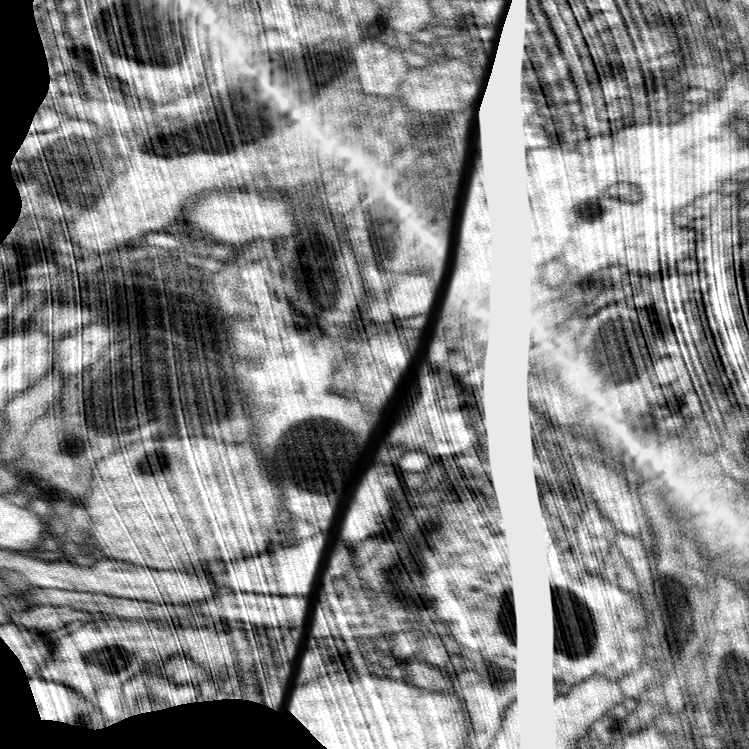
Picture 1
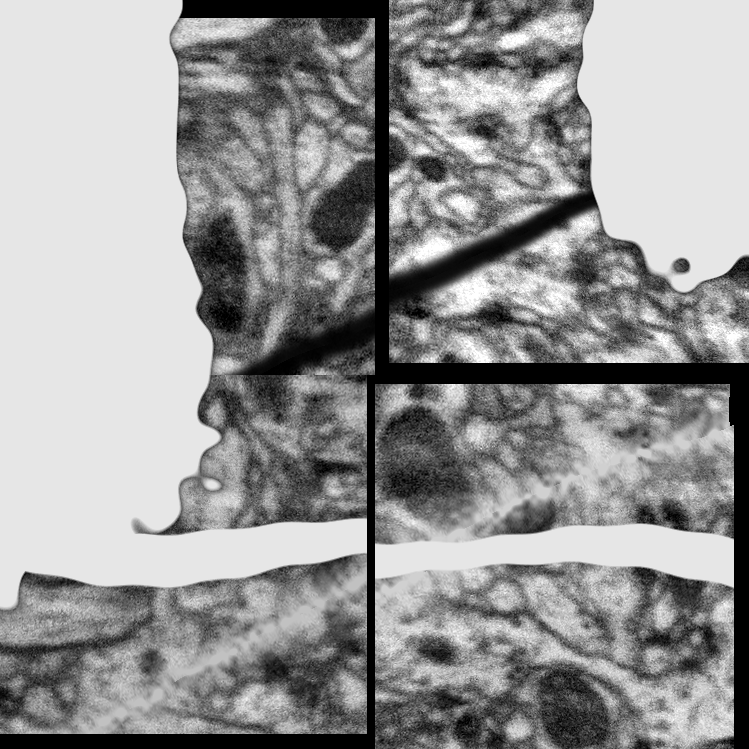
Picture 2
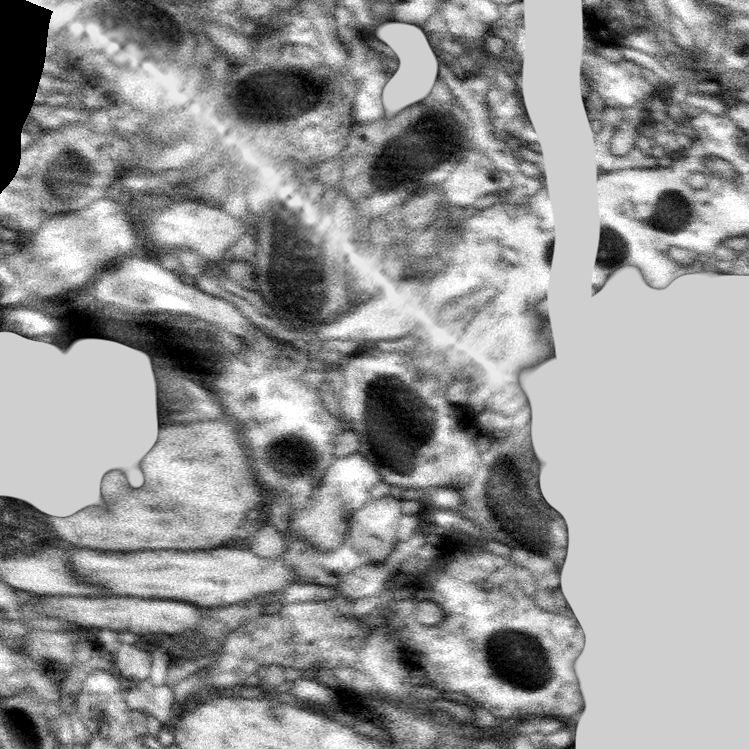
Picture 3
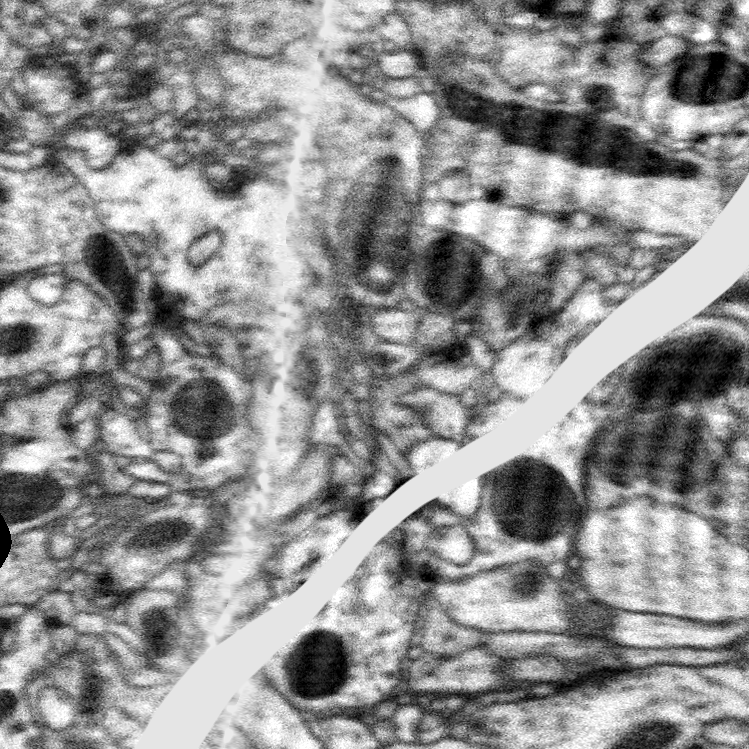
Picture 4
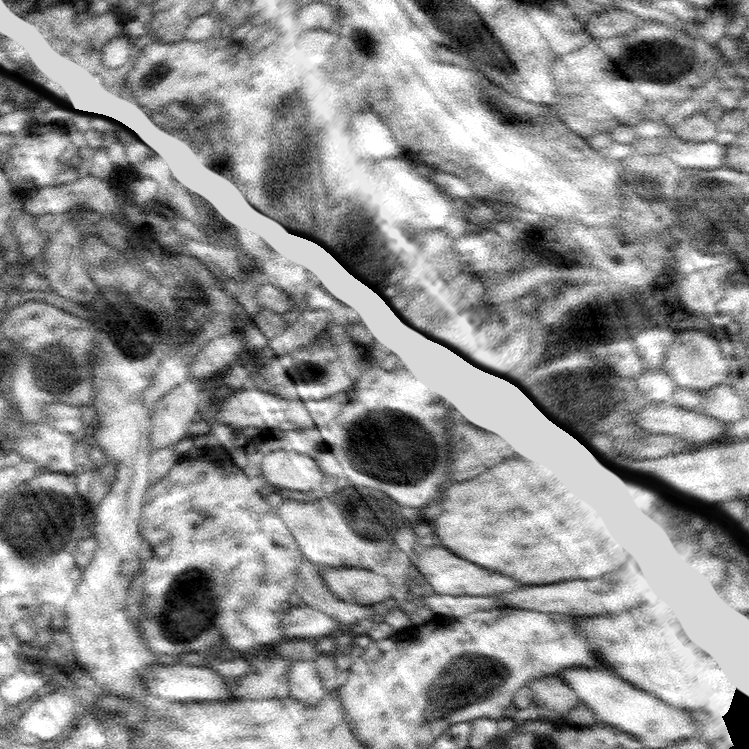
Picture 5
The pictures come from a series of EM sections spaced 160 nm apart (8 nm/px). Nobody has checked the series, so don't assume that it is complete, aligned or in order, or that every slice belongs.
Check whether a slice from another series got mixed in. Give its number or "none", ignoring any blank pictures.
none

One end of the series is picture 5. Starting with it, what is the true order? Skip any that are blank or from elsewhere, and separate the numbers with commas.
5, 4, 1, 3, 2

